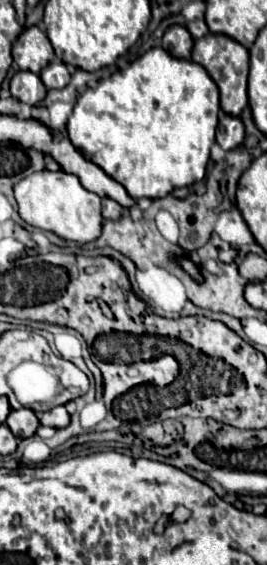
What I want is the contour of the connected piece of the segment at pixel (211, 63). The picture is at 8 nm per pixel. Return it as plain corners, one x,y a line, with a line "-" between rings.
205,35
203,39
195,41
193,47
193,57
195,63
203,65
205,71
211,75
211,79
215,81
215,85
219,87
221,93
221,109
227,115
235,115
239,117
239,113
243,111
243,107
247,105
247,73
249,73
249,53
245,51
245,47
237,41
233,41
227,35

